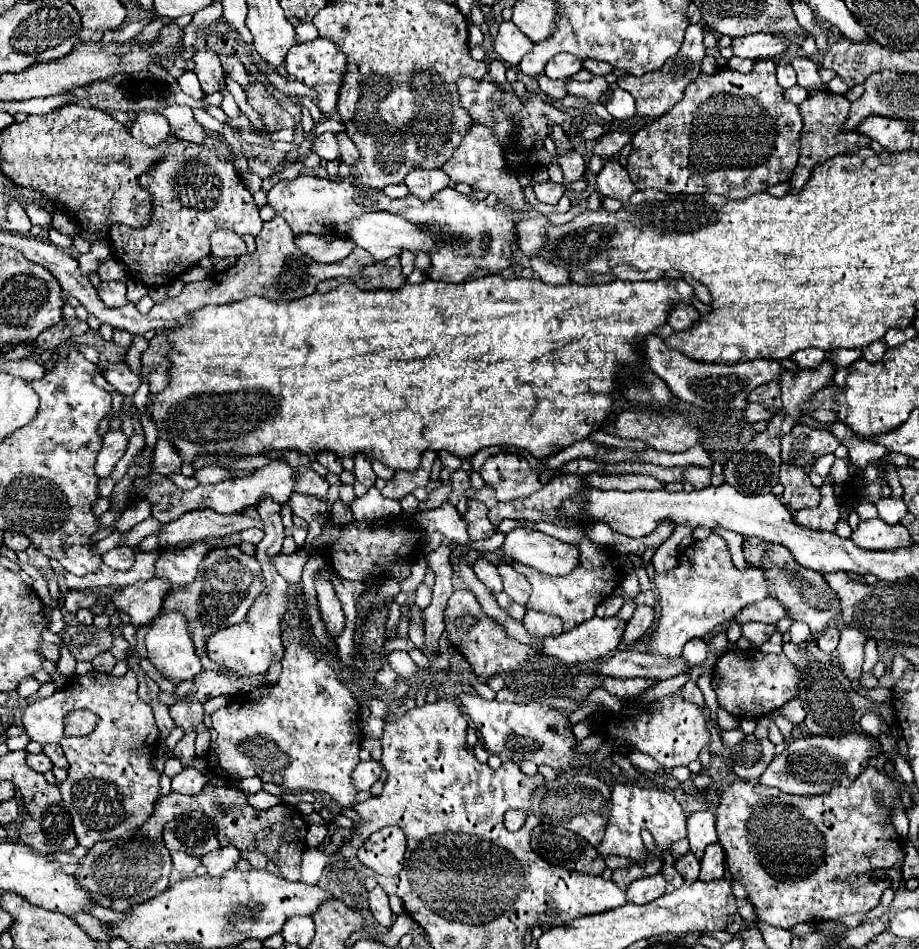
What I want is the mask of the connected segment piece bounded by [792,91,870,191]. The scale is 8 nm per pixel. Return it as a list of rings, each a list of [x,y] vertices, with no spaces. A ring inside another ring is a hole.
[[[818,91],[808,95],[808,99],[804,103],[798,105],[800,115],[802,115],[802,147],[800,147],[800,159],[798,165],[794,169],[794,179],[792,179],[792,191],[800,191],[802,183],[808,181],[812,167],[822,163],[824,159],[830,159],[834,155],[842,155],[842,153],[858,153],[860,145],[870,145],[870,139],[864,137],[862,133],[838,133],[842,127],[842,111],[850,111],[850,101],[844,95],[834,95],[830,91]]]

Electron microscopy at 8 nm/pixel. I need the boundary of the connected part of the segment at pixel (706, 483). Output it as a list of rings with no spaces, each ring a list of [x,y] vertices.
[[[684,467],[682,483],[692,483],[696,489],[710,487],[710,469],[704,469],[704,467]]]

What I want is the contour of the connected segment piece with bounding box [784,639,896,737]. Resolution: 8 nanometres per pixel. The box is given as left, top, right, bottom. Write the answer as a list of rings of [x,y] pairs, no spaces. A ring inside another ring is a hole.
[[[804,641],[804,643],[784,643],[784,653],[788,655],[790,661],[794,661],[794,665],[800,667],[802,677],[800,677],[800,685],[798,685],[798,697],[802,699],[802,705],[806,709],[806,727],[810,733],[814,735],[844,735],[848,731],[858,729],[858,721],[864,713],[874,711],[878,715],[882,715],[884,719],[888,719],[888,723],[894,723],[894,707],[890,703],[872,703],[870,699],[864,699],[862,695],[858,695],[852,687],[850,681],[846,679],[846,675],[834,667],[830,663],[830,655],[820,651],[820,647],[816,645],[816,641]]]

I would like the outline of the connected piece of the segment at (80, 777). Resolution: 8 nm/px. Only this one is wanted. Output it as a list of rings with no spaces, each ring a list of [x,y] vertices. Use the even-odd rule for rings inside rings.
[[[92,671],[82,677],[76,675],[72,681],[54,695],[28,705],[22,725],[32,741],[40,745],[58,743],[70,761],[68,779],[58,787],[72,815],[78,845],[90,849],[98,841],[132,837],[150,817],[160,779],[150,763],[158,741],[158,727],[152,707],[136,695],[138,681],[132,671],[122,677]],[[74,709],[88,709],[98,717],[96,729],[90,735],[64,735],[64,715]]]

